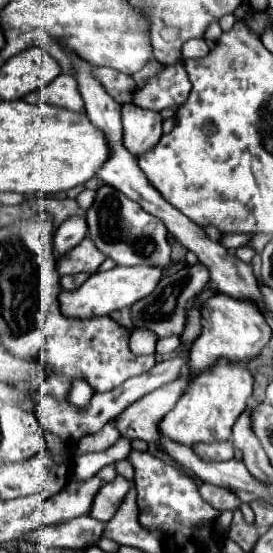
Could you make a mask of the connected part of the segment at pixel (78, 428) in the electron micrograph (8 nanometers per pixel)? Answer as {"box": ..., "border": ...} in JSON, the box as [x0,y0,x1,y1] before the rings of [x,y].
{"box":[36,355,186,441],"border":[[[174,355],[174,357],[168,359],[168,361],[156,363],[156,365],[154,365],[150,371],[146,371],[144,375],[132,377],[132,379],[128,379],[126,383],[122,383],[120,387],[116,387],[116,389],[112,389],[112,391],[108,391],[108,393],[94,393],[90,405],[88,405],[84,411],[76,409],[76,407],[74,407],[72,403],[68,403],[68,401],[56,401],[56,399],[52,399],[52,397],[48,397],[48,395],[36,395],[36,419],[38,419],[38,423],[40,423],[40,427],[42,427],[44,431],[56,433],[56,435],[60,435],[62,439],[68,439],[68,441],[72,441],[72,439],[78,441],[78,439],[84,437],[84,435],[94,435],[94,433],[98,433],[112,417],[120,415],[120,411],[124,411],[124,407],[128,407],[130,403],[138,401],[140,397],[152,393],[154,389],[162,387],[162,385],[166,385],[166,383],[170,383],[170,381],[174,381],[174,379],[178,377],[178,373],[180,373],[180,369],[182,369],[184,363],[186,363],[186,355]]]}

